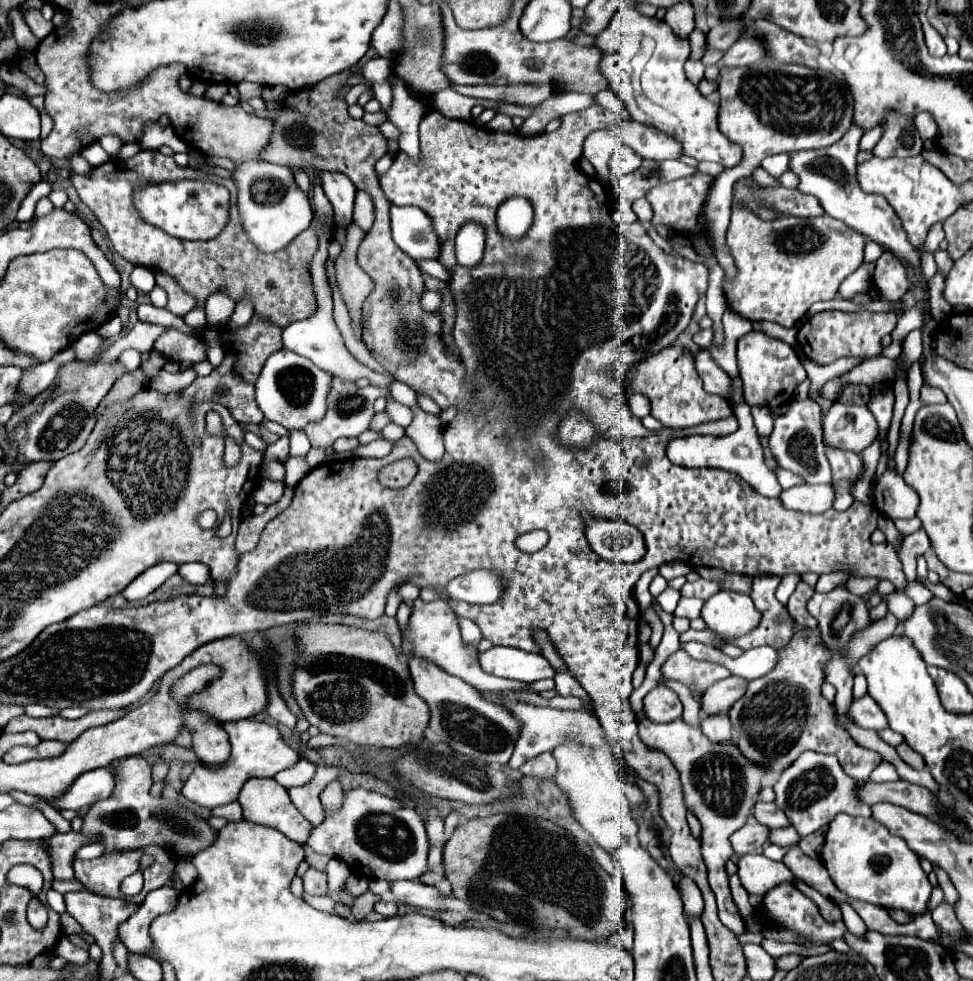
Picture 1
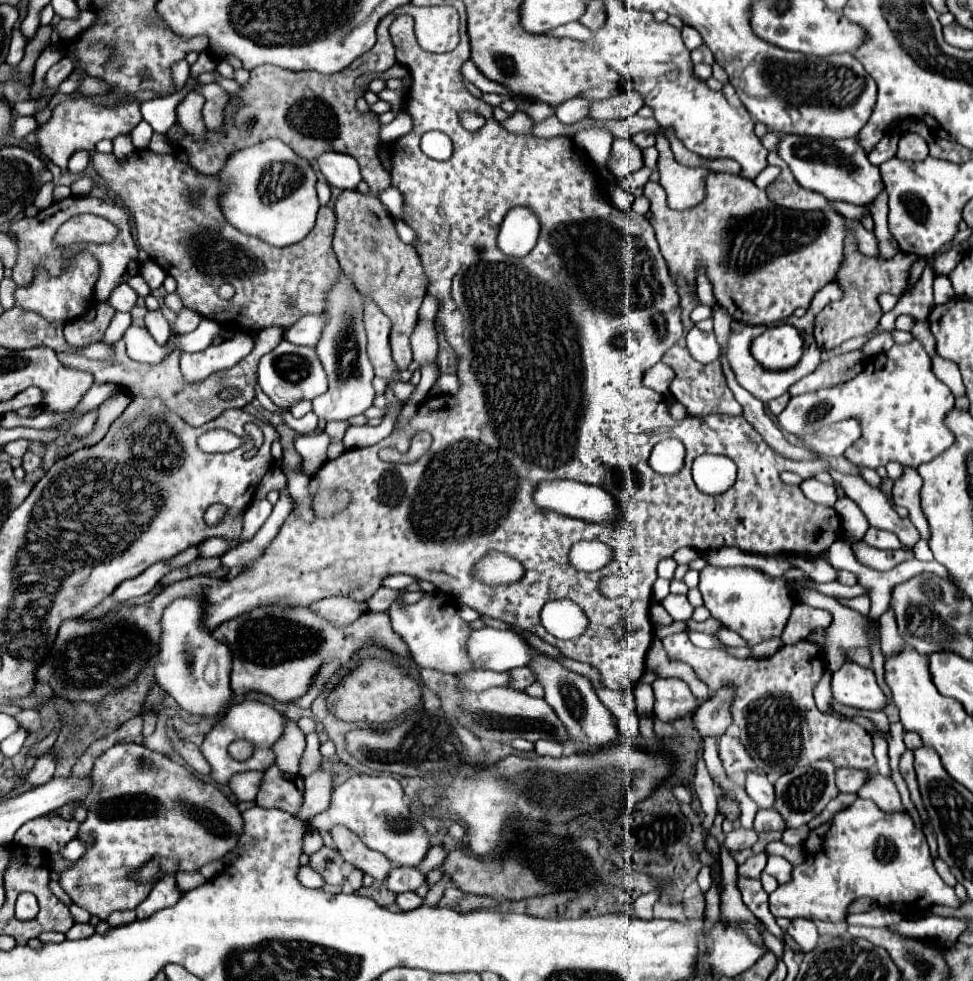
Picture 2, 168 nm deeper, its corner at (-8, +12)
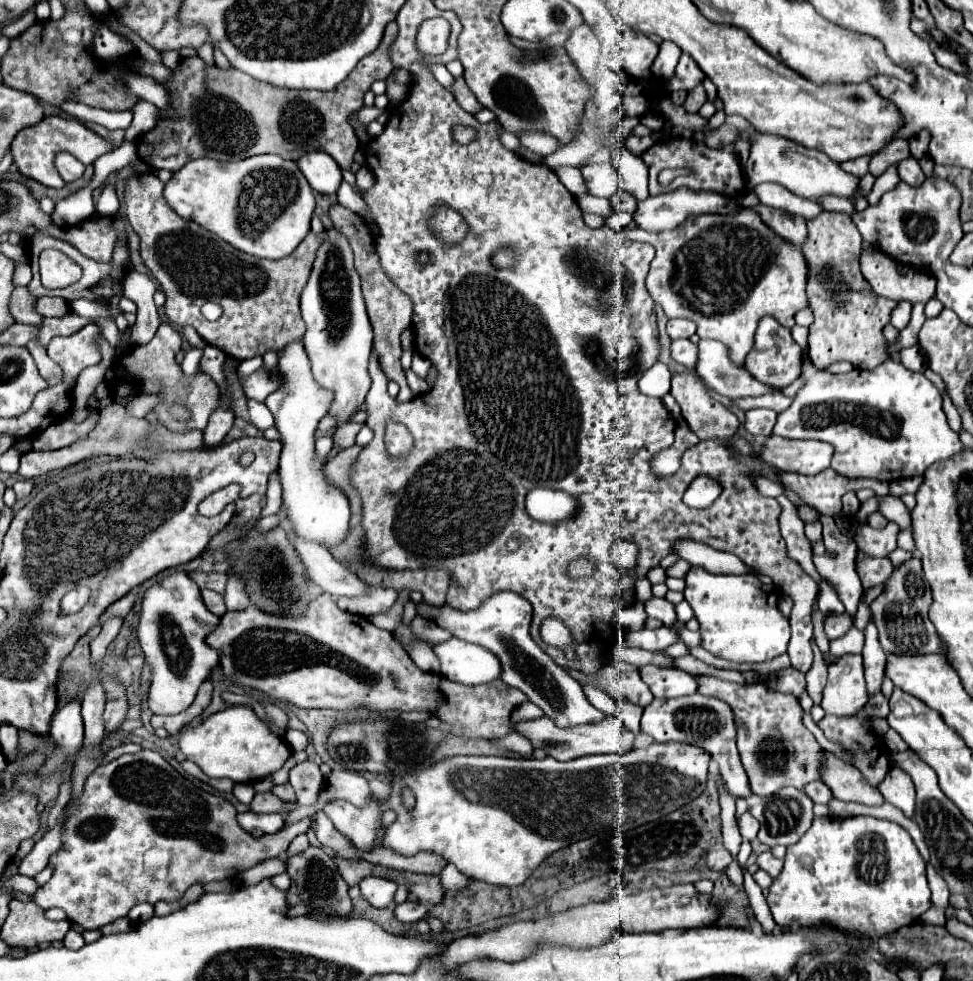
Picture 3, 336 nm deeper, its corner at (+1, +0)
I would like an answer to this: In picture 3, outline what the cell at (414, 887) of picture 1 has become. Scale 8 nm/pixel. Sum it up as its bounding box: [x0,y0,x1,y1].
[359,876,397,908]

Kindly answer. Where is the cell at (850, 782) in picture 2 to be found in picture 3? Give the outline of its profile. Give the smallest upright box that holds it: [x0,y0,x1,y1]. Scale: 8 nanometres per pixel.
[805,780,833,804]

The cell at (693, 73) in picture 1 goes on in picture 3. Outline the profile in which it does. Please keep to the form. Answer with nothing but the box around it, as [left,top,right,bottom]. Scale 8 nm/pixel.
[685,84,707,110]

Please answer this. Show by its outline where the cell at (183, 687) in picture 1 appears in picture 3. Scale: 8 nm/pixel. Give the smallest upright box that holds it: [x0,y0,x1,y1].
[137,572,219,714]

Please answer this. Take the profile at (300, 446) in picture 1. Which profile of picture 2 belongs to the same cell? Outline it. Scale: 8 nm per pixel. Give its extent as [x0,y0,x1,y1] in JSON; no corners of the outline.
[280,410,318,434]

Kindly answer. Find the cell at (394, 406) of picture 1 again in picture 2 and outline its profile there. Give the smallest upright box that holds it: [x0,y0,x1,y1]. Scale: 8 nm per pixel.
[344,414,394,448]

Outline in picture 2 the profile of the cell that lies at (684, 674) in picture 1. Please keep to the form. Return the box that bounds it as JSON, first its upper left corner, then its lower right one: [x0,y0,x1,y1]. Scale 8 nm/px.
[664,632,876,774]

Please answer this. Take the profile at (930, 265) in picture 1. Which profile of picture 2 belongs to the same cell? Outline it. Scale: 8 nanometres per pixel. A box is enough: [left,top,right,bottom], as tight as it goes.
[934,276,954,304]

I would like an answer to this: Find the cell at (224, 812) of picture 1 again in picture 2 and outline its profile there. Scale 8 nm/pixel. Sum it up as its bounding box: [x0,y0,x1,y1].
[230,772,262,800]

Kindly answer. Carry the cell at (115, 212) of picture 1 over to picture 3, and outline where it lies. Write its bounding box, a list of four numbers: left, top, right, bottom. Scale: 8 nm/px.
[125,174,327,360]

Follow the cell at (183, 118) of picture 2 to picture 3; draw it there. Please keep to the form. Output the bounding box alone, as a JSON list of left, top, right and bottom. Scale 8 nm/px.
[125,102,165,142]

